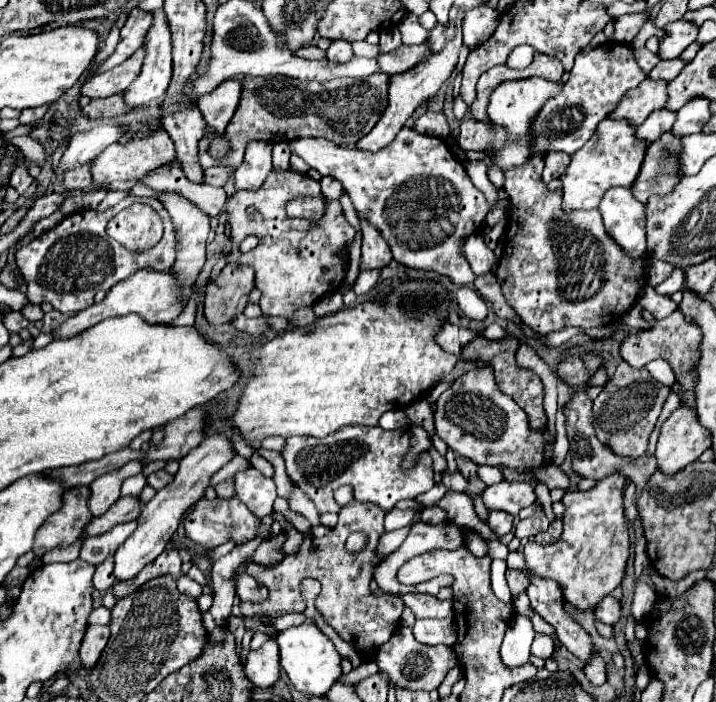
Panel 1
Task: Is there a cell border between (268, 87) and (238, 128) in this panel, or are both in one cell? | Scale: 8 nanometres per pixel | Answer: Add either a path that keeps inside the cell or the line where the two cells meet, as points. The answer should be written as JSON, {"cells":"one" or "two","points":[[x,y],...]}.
{"cells":"one","points":[[250,107]]}

